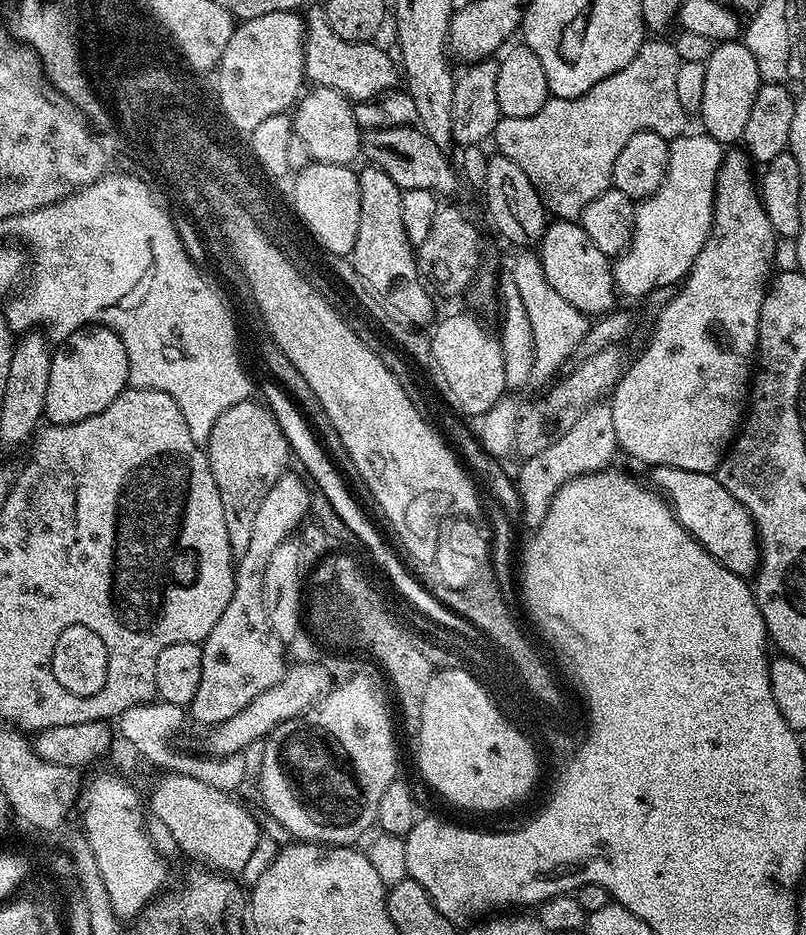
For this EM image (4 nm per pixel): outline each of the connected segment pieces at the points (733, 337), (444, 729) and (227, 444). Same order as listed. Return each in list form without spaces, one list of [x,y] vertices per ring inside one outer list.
[[[728,150],[724,153],[724,161],[720,163],[720,169],[718,170],[718,178],[716,179],[716,197],[714,198],[714,214],[712,215],[712,232],[708,236],[708,241],[702,246],[702,250],[698,254],[698,258],[694,258],[692,268],[689,269],[688,275],[684,277],[682,283],[679,285],[678,291],[673,295],[670,301],[663,305],[659,309],[660,317],[656,320],[656,329],[652,332],[652,337],[648,340],[648,345],[644,348],[644,353],[637,358],[636,361],[629,363],[627,368],[623,371],[620,381],[617,382],[615,388],[610,393],[610,405],[612,407],[614,418],[614,429],[617,435],[617,442],[619,447],[624,450],[628,456],[633,456],[636,460],[641,460],[642,463],[648,464],[647,466],[655,466],[658,468],[677,468],[678,470],[694,470],[695,472],[711,472],[715,473],[716,467],[719,466],[721,460],[724,459],[734,437],[737,435],[738,429],[741,427],[742,421],[746,416],[746,401],[750,396],[750,381],[754,375],[754,357],[756,356],[756,344],[760,340],[760,311],[762,310],[762,302],[764,301],[764,293],[767,292],[770,283],[770,277],[773,275],[774,267],[772,268],[772,259],[776,256],[776,243],[778,243],[778,237],[775,230],[770,226],[770,218],[766,218],[766,210],[764,209],[764,203],[760,197],[760,189],[757,181],[752,180],[752,168],[754,169],[753,161],[750,159],[747,151],[740,150],[740,152],[732,152],[736,150]]]
[[[463,667],[446,668],[437,671],[430,678],[430,686],[426,686],[426,698],[422,698],[422,718],[418,729],[420,735],[420,745],[416,748],[416,764],[420,767],[420,772],[424,775],[424,780],[440,796],[445,796],[452,804],[457,804],[460,808],[473,808],[476,812],[492,812],[495,808],[508,808],[511,804],[516,804],[532,787],[536,784],[536,762],[538,755],[533,751],[528,751],[528,744],[525,740],[520,740],[517,732],[512,732],[508,724],[504,724],[504,719],[496,716],[496,704],[483,685]]]
[[[252,398],[243,400],[223,412],[218,422],[214,422],[214,430],[206,445],[210,470],[214,474],[214,482],[218,482],[218,494],[222,494],[222,511],[226,518],[226,534],[230,538],[230,550],[236,558],[246,554],[247,548],[250,547],[254,518],[258,514],[258,506],[262,506],[262,498],[270,494],[270,486],[274,486],[274,482],[278,482],[278,478],[282,478],[290,468],[287,438],[279,429],[270,408],[260,402],[255,404],[254,401]]]

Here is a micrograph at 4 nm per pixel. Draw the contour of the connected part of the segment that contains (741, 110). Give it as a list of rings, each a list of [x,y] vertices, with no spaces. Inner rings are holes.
[[[739,39],[725,40],[717,43],[713,47],[710,58],[703,63],[706,70],[706,87],[702,90],[702,102],[700,103],[700,111],[698,119],[702,127],[703,135],[714,138],[720,144],[732,146],[737,142],[743,141],[744,131],[746,130],[746,121],[750,119],[750,106],[754,106],[754,98],[758,94],[762,83],[762,77],[758,70],[758,62],[754,58],[754,54],[750,54],[750,50]]]

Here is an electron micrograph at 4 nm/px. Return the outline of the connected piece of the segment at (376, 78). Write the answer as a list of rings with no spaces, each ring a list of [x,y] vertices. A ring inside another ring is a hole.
[[[323,7],[312,8],[303,17],[304,22],[304,74],[317,88],[338,90],[348,99],[373,101],[388,91],[395,89],[400,82],[397,61],[379,48],[379,43],[346,42],[330,30]]]

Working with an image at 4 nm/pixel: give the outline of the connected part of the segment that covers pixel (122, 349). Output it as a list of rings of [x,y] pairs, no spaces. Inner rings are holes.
[[[89,326],[71,332],[66,339],[59,341],[52,354],[44,407],[47,423],[82,422],[82,418],[90,418],[106,410],[106,406],[110,406],[110,402],[114,402],[114,398],[118,398],[118,394],[127,387],[126,346],[122,346],[122,338],[117,332],[103,326]]]

